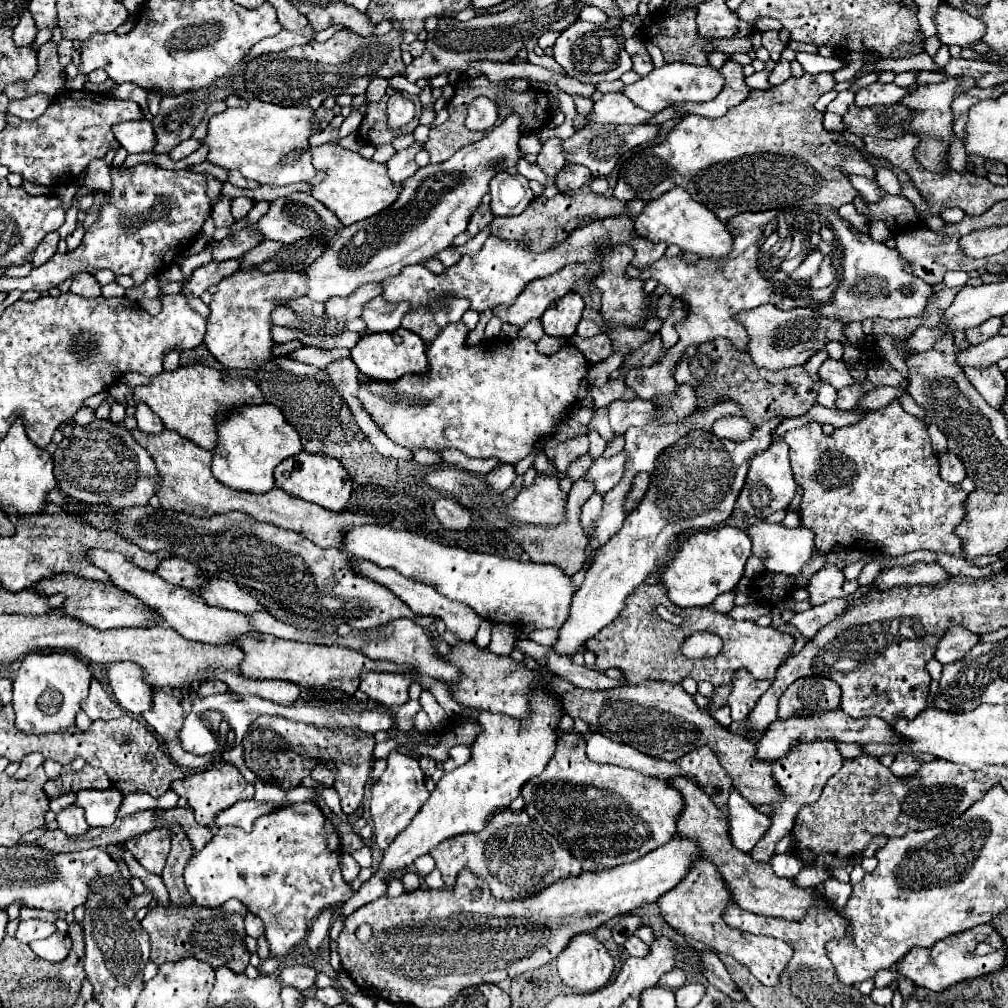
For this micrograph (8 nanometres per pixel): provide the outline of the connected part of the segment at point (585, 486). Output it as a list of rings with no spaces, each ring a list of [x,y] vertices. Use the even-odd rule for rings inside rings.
[[[577,480],[569,492],[569,502],[567,502],[567,516],[565,522],[559,524],[557,528],[541,528],[541,526],[525,526],[525,524],[509,524],[503,528],[503,532],[509,536],[509,540],[517,542],[529,556],[533,562],[539,564],[555,564],[559,566],[563,572],[567,574],[575,574],[579,572],[583,566],[589,564],[587,560],[587,538],[583,534],[583,528],[579,524],[579,514],[581,514],[581,504],[595,492],[595,486],[591,484],[591,480]]]

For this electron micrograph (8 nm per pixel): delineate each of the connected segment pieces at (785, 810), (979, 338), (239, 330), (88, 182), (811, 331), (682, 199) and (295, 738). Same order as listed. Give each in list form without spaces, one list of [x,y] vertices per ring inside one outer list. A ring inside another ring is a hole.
[[[811,740],[811,742],[799,744],[799,748],[791,748],[791,752],[787,752],[787,756],[783,760],[775,760],[773,762],[773,776],[775,776],[779,788],[783,790],[785,800],[783,802],[777,802],[777,804],[771,804],[773,806],[771,828],[767,830],[765,838],[751,852],[753,860],[757,860],[757,862],[769,862],[773,858],[777,840],[781,840],[785,834],[791,832],[791,828],[795,824],[795,816],[797,816],[797,812],[805,804],[813,804],[815,800],[819,800],[825,782],[843,766],[843,760],[845,758],[841,756],[841,752],[837,748],[837,742]]]
[[[991,318],[991,320],[983,322],[981,326],[969,328],[969,330],[965,332],[965,336],[967,336],[969,344],[981,344],[981,342],[989,340],[991,336],[995,336],[995,334],[999,332],[999,328],[1001,328],[1001,318]]]
[[[259,268],[249,270],[237,270],[231,276],[225,276],[217,284],[217,292],[213,294],[213,300],[209,304],[211,316],[207,322],[207,334],[205,334],[205,346],[207,350],[227,368],[265,368],[265,370],[277,370],[277,366],[271,362],[275,356],[271,352],[273,340],[271,340],[271,312],[277,302],[293,300],[297,296],[303,296],[307,292],[305,276],[293,274],[293,272],[271,272],[263,274]]]
[[[99,158],[87,166],[87,172],[81,180],[83,186],[87,186],[91,192],[107,192],[111,188],[111,178],[109,178],[109,164]]]
[[[763,304],[755,310],[747,310],[741,312],[739,316],[735,316],[735,320],[739,320],[739,324],[743,324],[747,328],[749,334],[749,342],[747,342],[747,354],[751,356],[751,360],[759,366],[759,368],[767,368],[767,370],[783,370],[795,364],[805,364],[815,352],[823,350],[825,344],[829,340],[839,340],[845,346],[845,356],[843,362],[853,366],[859,362],[861,352],[845,342],[843,336],[843,322],[839,320],[829,320],[819,316],[817,312],[809,310],[809,308],[795,308],[795,310],[781,310],[775,308],[775,304]]]
[[[673,188],[667,194],[649,200],[641,214],[635,216],[635,230],[639,236],[651,242],[677,244],[685,252],[693,252],[705,258],[723,258],[731,252],[731,234],[725,224],[703,204],[695,202],[683,188]]]
[[[261,716],[247,730],[247,736],[243,738],[243,746],[245,746],[245,764],[257,774],[259,780],[289,790],[301,786],[303,778],[307,778],[317,764],[333,762],[337,768],[333,786],[341,796],[341,810],[345,814],[353,814],[363,802],[363,788],[369,780],[373,748],[375,748],[375,738],[371,736],[313,728],[307,724],[291,722],[287,718]]]

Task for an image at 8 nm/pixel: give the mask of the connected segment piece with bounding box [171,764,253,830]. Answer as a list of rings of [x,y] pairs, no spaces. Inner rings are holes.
[[[219,764],[219,768],[209,768],[193,776],[187,776],[185,780],[173,782],[171,790],[175,790],[179,796],[185,796],[195,812],[195,820],[211,830],[215,828],[215,816],[219,812],[223,812],[225,808],[233,806],[239,800],[253,798],[253,784],[249,784],[233,764]]]

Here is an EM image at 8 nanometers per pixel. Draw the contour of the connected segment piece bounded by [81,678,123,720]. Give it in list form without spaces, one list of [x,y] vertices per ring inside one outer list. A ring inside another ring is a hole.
[[[93,678],[87,700],[83,700],[81,710],[91,718],[91,720],[113,720],[117,716],[123,714],[123,710],[119,708],[119,704],[115,704],[115,700],[109,696],[109,692],[103,688],[103,684],[99,680]]]

